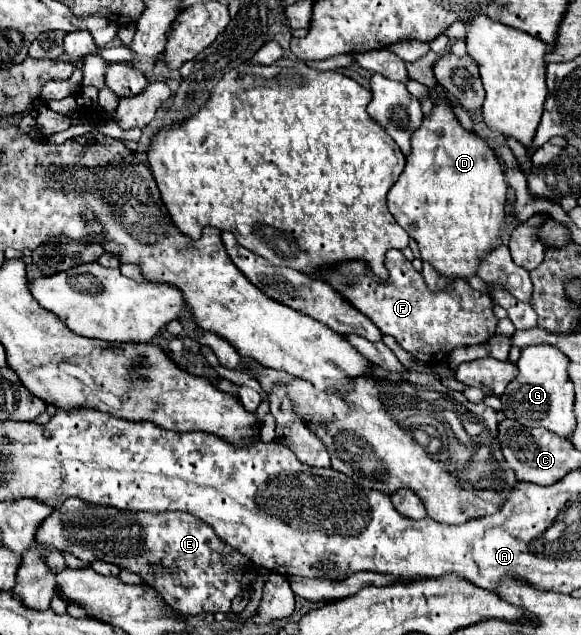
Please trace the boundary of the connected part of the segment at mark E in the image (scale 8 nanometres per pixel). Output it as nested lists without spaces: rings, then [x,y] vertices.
[[[68,498],[50,518],[44,518],[38,528],[38,542],[46,542],[54,550],[70,552],[86,562],[104,560],[132,570],[158,590],[168,606],[186,616],[232,612],[232,600],[260,576],[260,566],[236,548],[226,546],[206,522],[186,512],[134,514]]]

